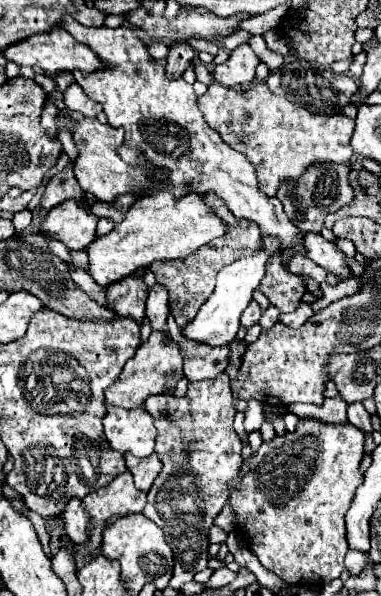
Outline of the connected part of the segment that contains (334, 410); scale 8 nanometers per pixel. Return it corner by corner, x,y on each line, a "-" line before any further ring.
337,395
335,399
325,399
323,405
289,405
287,411
291,411
293,415
297,415
299,419
305,419
305,417
313,417
313,419
333,419
337,423
343,423
347,417
347,401

